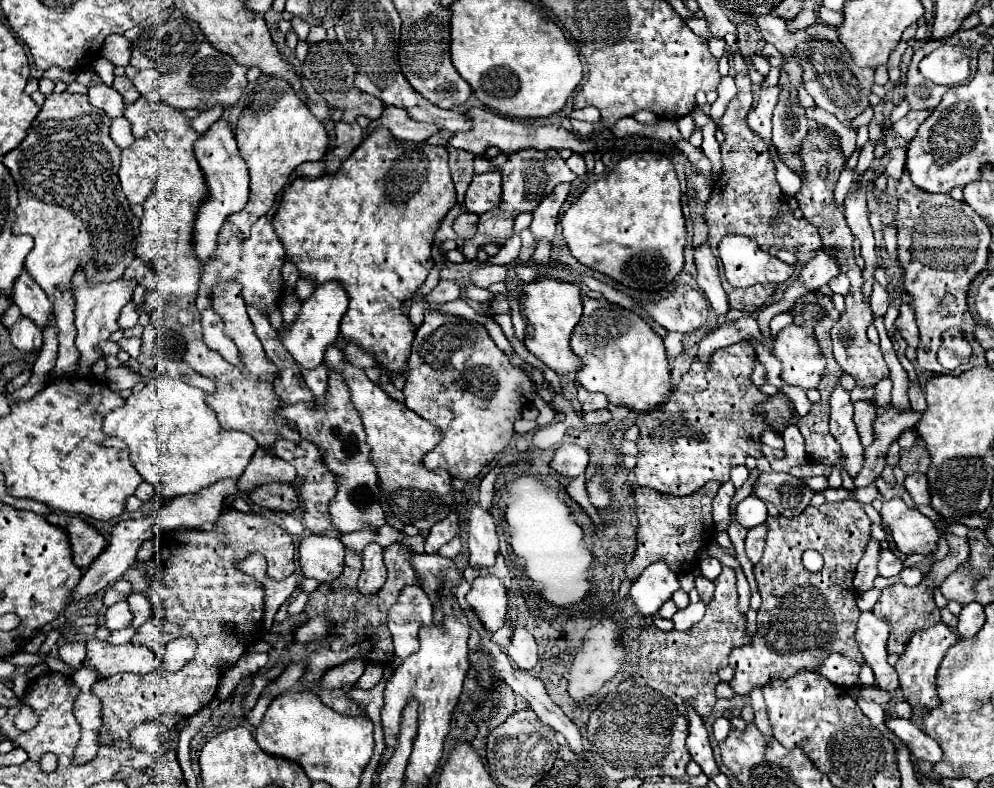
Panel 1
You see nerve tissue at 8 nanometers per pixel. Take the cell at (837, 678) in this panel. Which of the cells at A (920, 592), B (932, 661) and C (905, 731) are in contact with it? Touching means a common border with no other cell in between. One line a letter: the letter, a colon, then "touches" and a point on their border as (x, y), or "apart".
A: apart
B: apart
C: apart

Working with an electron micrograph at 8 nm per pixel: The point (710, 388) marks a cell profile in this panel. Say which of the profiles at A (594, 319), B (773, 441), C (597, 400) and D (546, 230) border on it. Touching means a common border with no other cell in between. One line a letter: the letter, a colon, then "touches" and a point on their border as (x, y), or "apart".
A: touches (659, 403)
B: touches (764, 431)
C: apart
D: apart

